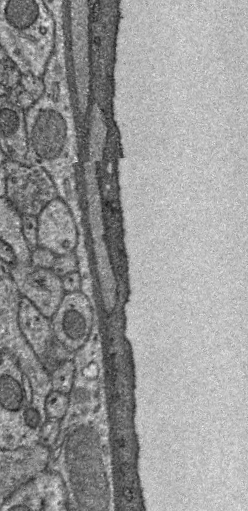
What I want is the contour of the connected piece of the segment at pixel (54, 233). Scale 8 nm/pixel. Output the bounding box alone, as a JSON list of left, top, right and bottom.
[37,197,77,256]

